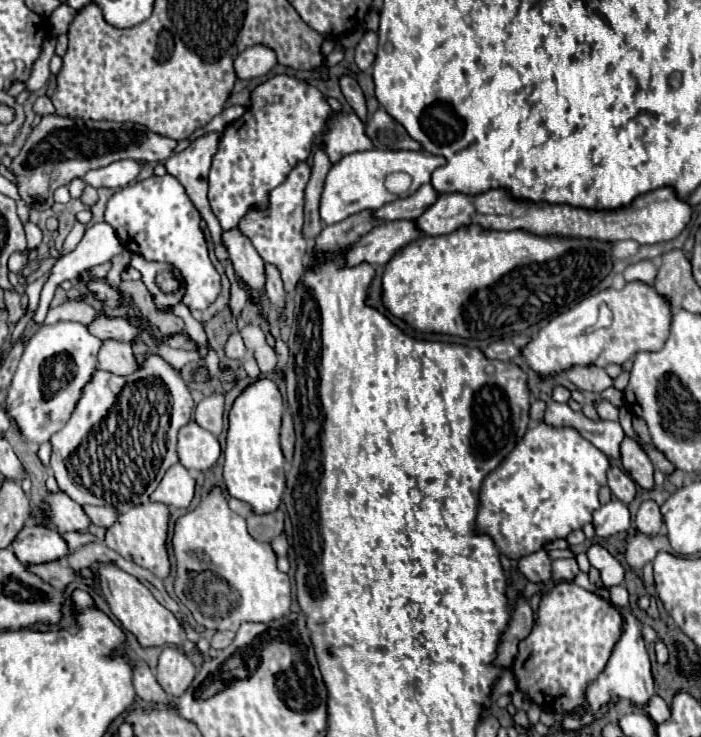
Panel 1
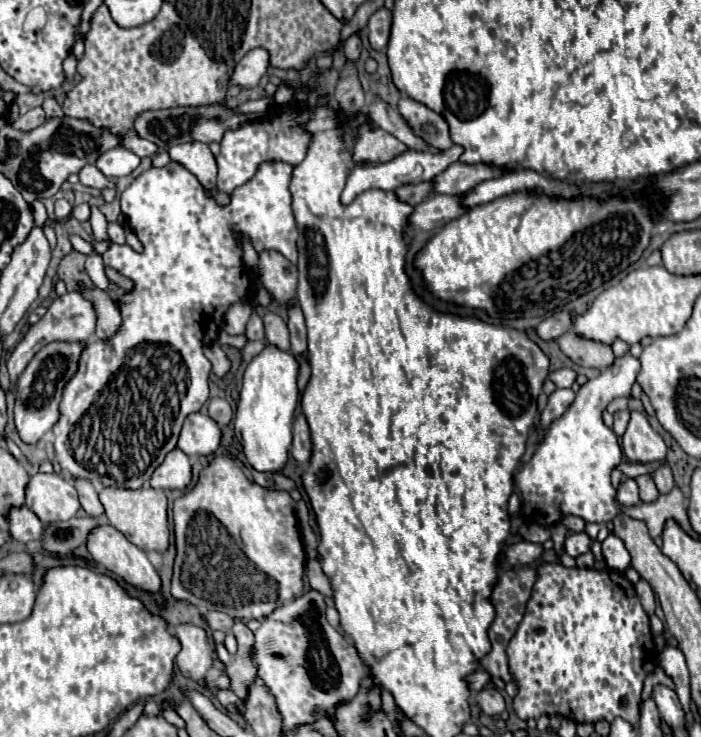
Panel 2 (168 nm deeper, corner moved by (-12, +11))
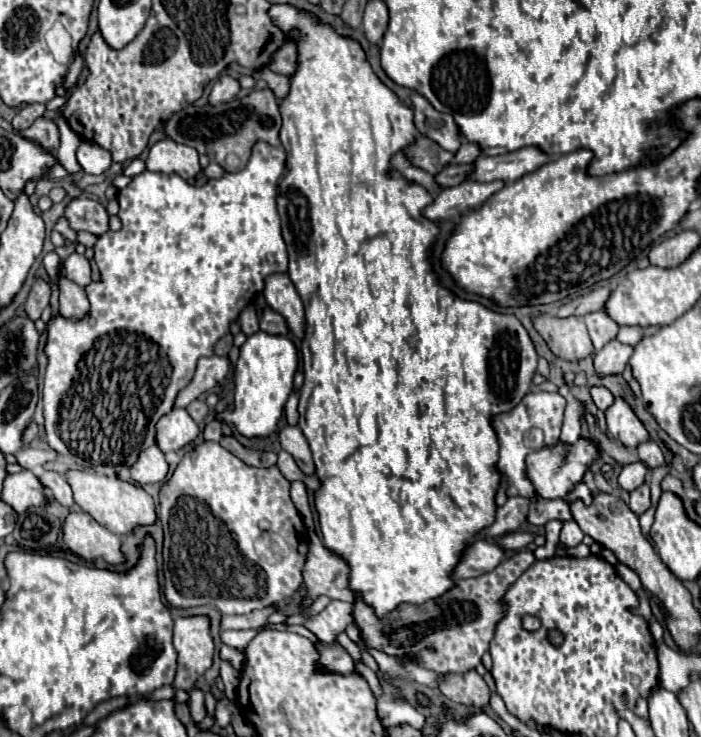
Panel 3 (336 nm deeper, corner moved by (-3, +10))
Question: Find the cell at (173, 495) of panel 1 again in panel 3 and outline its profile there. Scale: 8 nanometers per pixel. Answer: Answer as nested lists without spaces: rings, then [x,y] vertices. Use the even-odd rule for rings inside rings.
[[[157,446],[143,450],[143,454],[139,454],[137,462],[131,466],[131,476],[141,486],[163,482],[167,474],[169,474],[169,464],[165,460],[165,454]]]

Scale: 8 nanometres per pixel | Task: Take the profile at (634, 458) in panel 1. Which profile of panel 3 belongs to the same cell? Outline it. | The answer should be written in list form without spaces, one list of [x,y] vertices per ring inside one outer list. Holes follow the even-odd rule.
[[[615,398],[615,404],[605,412],[605,420],[609,436],[621,442],[625,448],[637,448],[649,440],[649,432],[633,414],[629,404],[621,398]]]

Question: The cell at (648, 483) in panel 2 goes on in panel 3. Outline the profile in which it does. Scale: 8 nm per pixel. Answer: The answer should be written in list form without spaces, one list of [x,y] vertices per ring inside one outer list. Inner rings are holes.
[[[643,484],[639,486],[637,490],[631,492],[631,502],[629,502],[629,508],[639,516],[643,514],[647,508],[649,508],[649,484]]]

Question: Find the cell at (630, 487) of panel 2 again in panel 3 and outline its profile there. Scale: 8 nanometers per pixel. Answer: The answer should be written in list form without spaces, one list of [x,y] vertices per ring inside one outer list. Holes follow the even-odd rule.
[[[643,462],[623,466],[623,470],[619,474],[619,488],[633,492],[635,488],[639,488],[645,482],[645,472],[647,472],[647,466]]]

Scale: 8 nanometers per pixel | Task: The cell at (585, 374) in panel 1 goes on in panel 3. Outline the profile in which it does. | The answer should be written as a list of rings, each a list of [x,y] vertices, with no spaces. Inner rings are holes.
[[[539,316],[533,320],[537,332],[547,342],[549,350],[569,362],[583,360],[595,354],[593,342],[589,338],[583,318],[557,318],[557,316]]]

